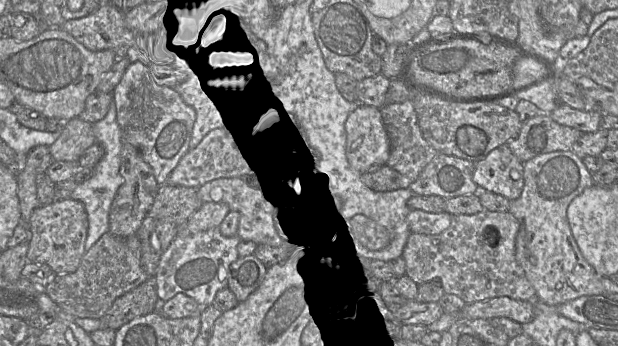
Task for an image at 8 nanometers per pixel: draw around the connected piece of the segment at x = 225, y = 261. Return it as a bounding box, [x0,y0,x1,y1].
[154,227,240,307]

